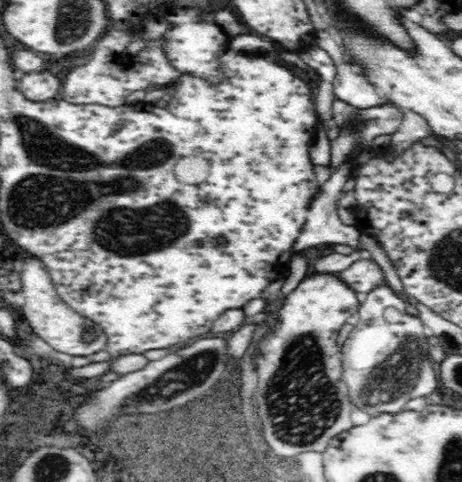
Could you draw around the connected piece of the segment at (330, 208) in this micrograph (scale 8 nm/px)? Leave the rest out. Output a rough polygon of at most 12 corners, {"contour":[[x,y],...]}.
{"contour":[[352,161],[321,185],[295,251],[344,245],[362,250],[361,232],[342,223],[337,201]]}

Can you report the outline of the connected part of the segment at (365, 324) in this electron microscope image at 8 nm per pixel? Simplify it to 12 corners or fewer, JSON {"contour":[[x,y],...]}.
{"contour":[[388,283],[341,346],[358,408],[402,412],[438,388],[419,317]]}

